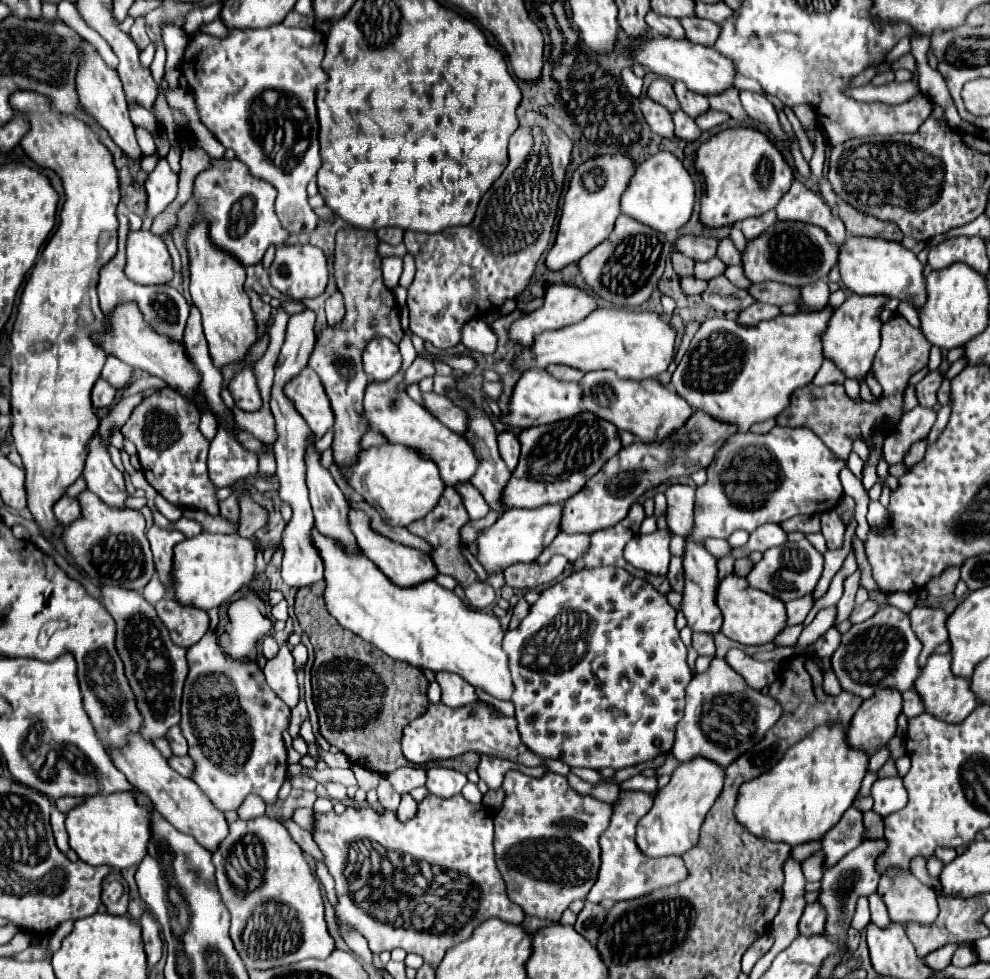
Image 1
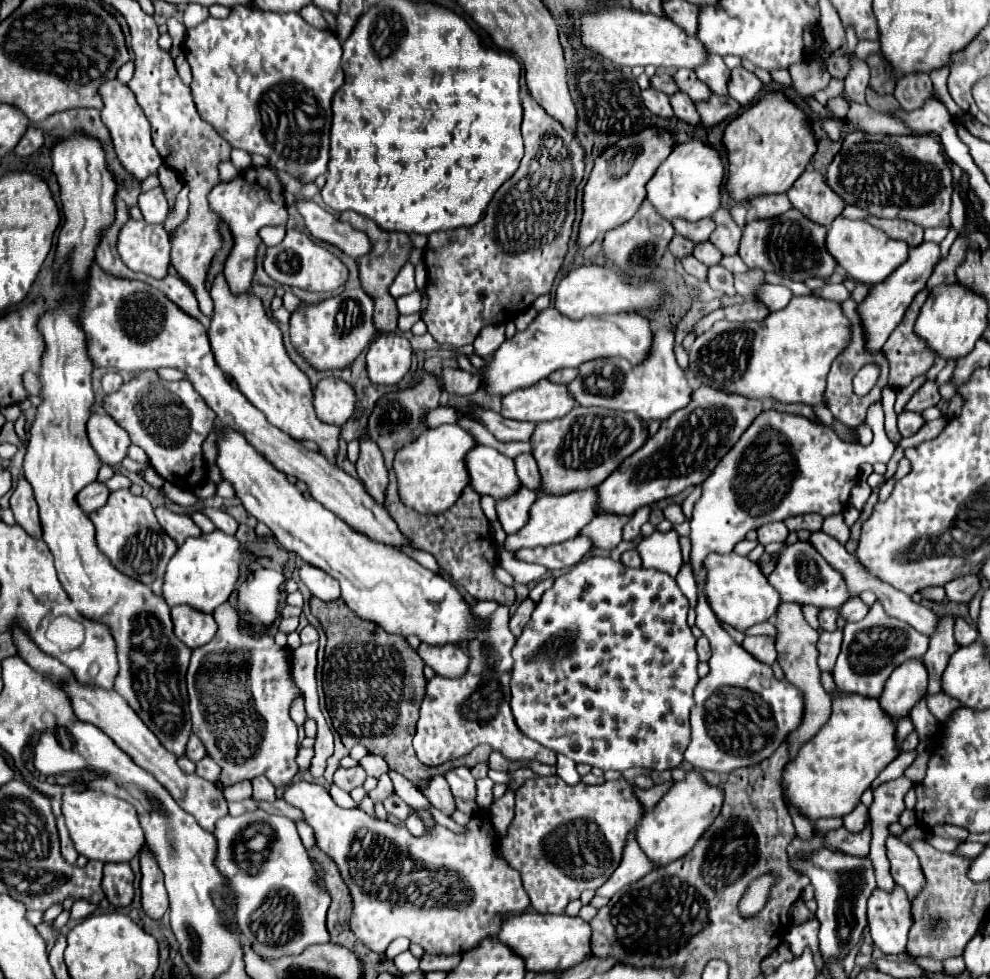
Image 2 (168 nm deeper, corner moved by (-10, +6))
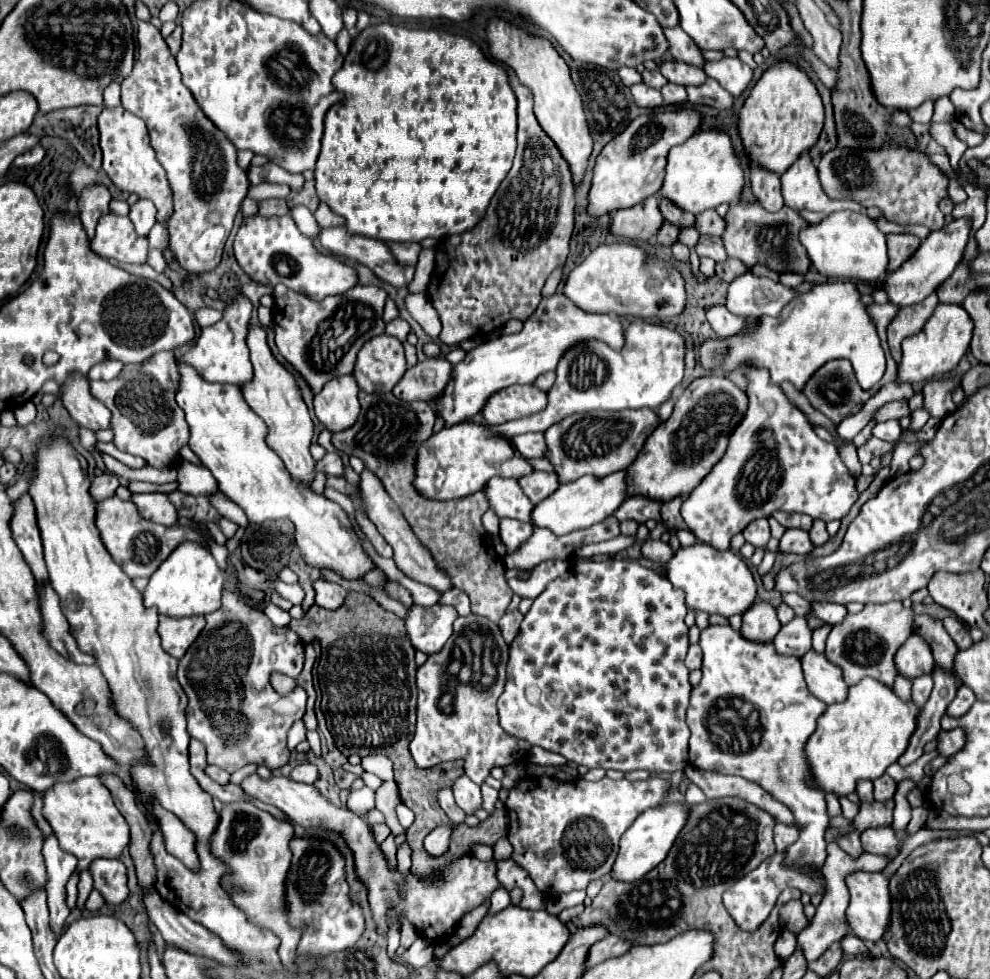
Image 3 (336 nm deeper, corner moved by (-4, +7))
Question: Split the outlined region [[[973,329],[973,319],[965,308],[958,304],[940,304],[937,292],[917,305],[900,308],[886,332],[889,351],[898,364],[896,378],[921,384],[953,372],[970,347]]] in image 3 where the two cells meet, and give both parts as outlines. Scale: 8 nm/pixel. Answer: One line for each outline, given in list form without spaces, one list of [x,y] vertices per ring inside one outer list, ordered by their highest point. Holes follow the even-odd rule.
[[[937,292],[931,293],[917,305],[900,308],[897,316],[889,323],[886,339],[891,356],[897,364],[901,363],[902,359],[901,343],[907,337],[920,332],[926,320],[932,317],[933,310],[935,310],[938,303]]]
[[[938,303],[920,332],[901,343],[902,359],[898,363],[896,378],[909,384],[921,384],[953,372],[970,347],[973,329],[973,319],[962,305]]]

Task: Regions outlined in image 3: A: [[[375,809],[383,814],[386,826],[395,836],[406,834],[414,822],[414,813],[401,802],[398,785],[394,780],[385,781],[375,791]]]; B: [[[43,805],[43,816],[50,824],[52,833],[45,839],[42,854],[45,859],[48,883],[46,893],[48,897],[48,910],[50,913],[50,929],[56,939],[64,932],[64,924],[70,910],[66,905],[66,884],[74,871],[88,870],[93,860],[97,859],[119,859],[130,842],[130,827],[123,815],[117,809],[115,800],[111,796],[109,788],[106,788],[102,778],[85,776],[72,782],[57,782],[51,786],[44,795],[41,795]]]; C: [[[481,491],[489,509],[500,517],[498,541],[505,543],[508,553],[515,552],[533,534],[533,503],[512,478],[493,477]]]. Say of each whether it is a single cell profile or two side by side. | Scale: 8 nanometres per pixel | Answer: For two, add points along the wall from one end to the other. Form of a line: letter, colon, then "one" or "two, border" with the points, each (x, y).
A: two, border (401, 803), (394, 810), (398, 822), (406, 829)
B: two, border (53, 831), (57, 844), (77, 860), (77, 870)
C: two, border (500, 518), (511, 517), (531, 522)

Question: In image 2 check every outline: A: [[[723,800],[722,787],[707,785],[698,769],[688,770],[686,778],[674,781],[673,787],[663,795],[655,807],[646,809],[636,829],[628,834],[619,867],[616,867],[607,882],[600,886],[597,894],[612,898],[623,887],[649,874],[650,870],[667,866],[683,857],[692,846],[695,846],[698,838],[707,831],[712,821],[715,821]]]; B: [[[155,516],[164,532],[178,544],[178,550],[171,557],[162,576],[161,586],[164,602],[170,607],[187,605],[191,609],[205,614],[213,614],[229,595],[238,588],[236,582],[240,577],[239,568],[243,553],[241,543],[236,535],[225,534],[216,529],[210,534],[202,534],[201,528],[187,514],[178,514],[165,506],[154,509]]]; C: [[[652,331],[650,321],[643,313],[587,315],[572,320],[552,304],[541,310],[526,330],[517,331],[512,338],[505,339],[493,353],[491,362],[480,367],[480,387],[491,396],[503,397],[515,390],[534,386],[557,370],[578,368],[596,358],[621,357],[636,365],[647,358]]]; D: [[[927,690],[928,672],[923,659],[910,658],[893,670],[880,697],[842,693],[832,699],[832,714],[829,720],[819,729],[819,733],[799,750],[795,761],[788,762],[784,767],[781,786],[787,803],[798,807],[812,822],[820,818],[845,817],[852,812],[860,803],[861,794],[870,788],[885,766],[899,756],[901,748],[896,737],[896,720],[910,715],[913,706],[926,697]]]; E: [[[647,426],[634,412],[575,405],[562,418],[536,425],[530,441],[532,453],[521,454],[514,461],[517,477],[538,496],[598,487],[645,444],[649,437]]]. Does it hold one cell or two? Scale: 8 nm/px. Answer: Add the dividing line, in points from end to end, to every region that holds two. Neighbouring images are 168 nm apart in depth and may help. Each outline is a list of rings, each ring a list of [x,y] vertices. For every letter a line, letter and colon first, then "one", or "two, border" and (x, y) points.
A: two, border (634, 831), (636, 844), (656, 866)
B: two, border (201, 532), (199, 535), (189, 537), (178, 547)
C: one
D: two, border (879, 697), (880, 705), (895, 720)
E: two, border (532, 453), (537, 462), (544, 492)

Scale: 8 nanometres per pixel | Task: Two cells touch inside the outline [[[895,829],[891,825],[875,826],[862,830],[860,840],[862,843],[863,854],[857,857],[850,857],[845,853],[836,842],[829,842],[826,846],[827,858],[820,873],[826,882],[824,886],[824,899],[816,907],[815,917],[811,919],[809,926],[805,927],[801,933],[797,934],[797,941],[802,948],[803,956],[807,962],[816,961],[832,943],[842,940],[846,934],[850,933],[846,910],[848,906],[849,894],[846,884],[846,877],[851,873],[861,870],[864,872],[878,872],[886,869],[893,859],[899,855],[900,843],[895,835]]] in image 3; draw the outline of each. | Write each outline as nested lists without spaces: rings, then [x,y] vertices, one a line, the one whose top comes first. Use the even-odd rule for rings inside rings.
[[[891,825],[862,830],[862,834],[859,835],[862,849],[874,855],[884,855],[891,862],[899,855],[900,850],[899,839],[895,834],[895,829]]]
[[[829,842],[826,846],[827,858],[820,873],[826,882],[824,886],[824,899],[818,903],[816,907],[815,917],[811,919],[809,926],[805,927],[801,933],[797,934],[797,941],[802,948],[803,956],[807,962],[816,961],[823,952],[830,947],[832,943],[842,940],[846,934],[850,933],[848,918],[846,918],[846,910],[848,906],[849,894],[846,884],[846,877],[851,873],[861,870],[864,872],[878,872],[886,869],[890,864],[890,859],[884,855],[874,855],[872,853],[863,852],[861,856],[850,857],[845,853],[836,842]]]

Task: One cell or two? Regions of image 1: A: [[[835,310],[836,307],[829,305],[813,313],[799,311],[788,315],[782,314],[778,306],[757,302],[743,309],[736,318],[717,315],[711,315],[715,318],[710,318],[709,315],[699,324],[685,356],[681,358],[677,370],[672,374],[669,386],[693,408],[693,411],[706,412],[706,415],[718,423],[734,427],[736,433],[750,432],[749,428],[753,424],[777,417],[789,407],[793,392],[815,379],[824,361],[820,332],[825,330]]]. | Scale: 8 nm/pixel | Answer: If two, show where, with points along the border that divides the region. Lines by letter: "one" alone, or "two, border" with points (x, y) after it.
A: two, border (781, 314), (773, 319), (761, 320), (754, 325), (744, 325), (736, 317)

